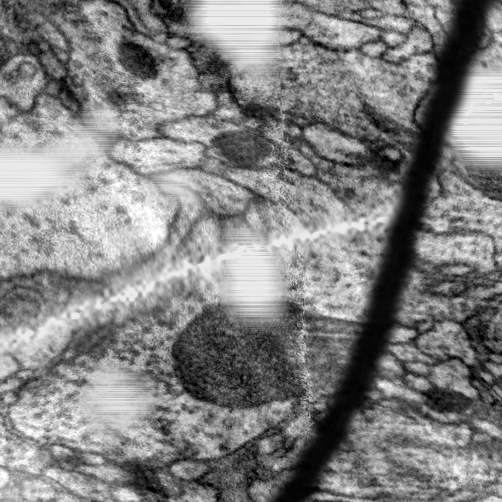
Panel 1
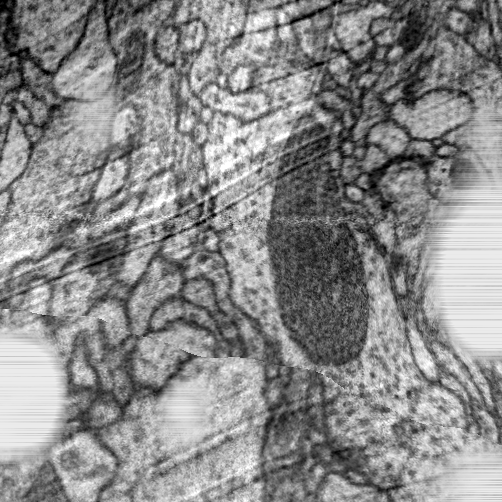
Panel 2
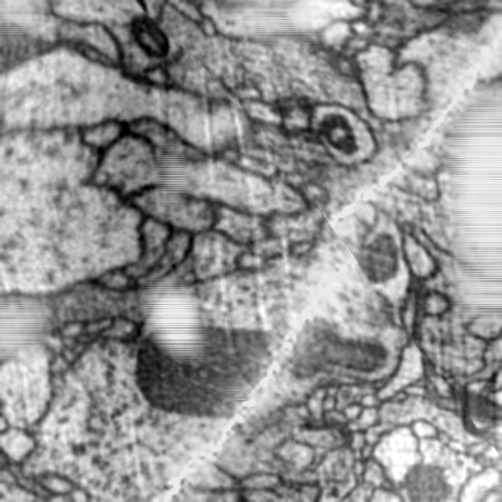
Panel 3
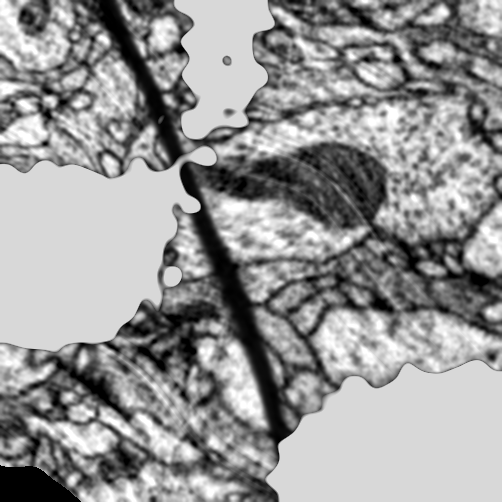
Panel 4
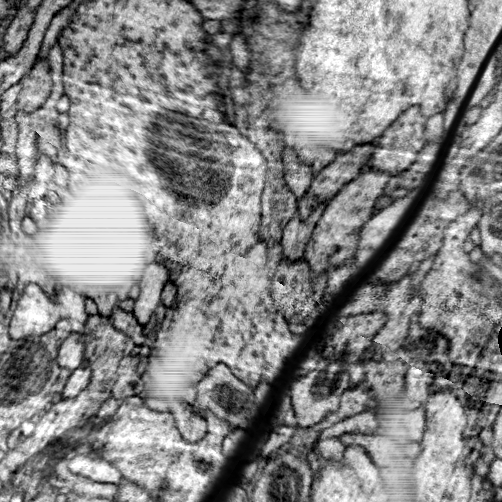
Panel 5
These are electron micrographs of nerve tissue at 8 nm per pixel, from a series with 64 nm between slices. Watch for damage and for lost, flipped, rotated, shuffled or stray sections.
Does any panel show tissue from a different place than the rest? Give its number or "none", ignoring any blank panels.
none

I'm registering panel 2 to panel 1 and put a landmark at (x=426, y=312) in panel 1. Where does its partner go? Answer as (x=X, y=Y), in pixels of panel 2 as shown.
(x=324, y=46)

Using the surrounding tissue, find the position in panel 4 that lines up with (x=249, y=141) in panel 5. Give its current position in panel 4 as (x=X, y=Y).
(x=351, y=246)

